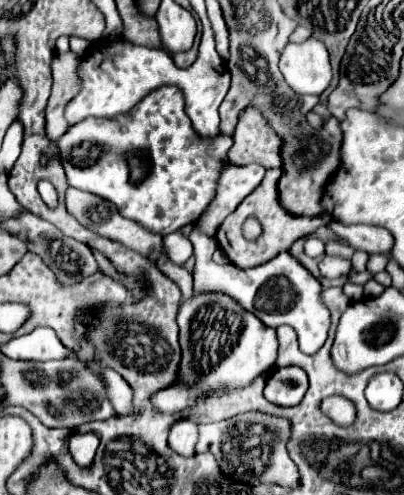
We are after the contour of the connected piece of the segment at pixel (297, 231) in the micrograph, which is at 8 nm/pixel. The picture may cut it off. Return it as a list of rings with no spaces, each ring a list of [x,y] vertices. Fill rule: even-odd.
[[[268,169],[265,173],[264,180],[260,182],[260,186],[248,198],[244,198],[244,202],[224,220],[224,224],[216,232],[216,240],[218,240],[220,250],[238,268],[260,266],[260,264],[272,260],[274,256],[278,256],[280,252],[286,252],[292,246],[294,240],[316,232],[322,224],[326,226],[326,224],[332,222],[330,216],[312,216],[312,218],[308,218],[308,216],[292,216],[292,214],[288,214],[280,206],[280,202],[278,202],[277,183],[280,176],[280,169]],[[246,216],[258,216],[262,220],[262,224],[264,224],[264,236],[260,236],[260,240],[256,240],[256,242],[248,242],[242,236],[242,222],[246,220]]]

